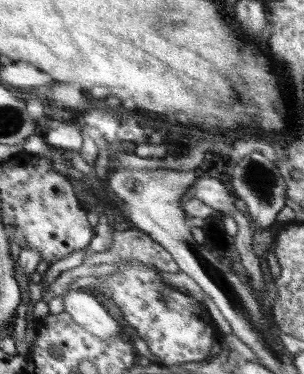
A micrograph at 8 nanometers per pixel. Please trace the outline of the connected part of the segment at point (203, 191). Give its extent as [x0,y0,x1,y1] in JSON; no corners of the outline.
[194,175,237,217]

